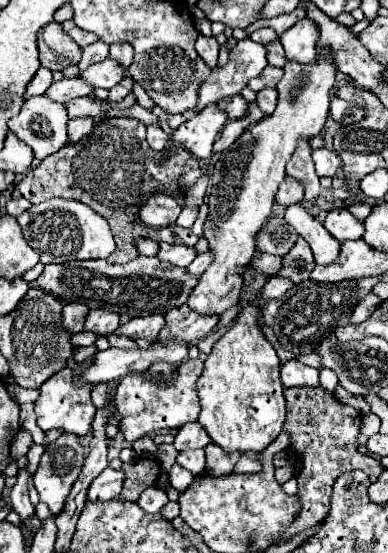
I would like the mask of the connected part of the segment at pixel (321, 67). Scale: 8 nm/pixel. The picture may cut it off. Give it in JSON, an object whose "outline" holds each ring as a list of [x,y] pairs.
{"outline":[[[317,55],[317,65],[287,61],[285,75],[277,85],[277,109],[245,129],[245,133],[225,149],[213,169],[209,187],[209,213],[203,237],[209,241],[213,261],[199,277],[187,305],[201,315],[221,315],[239,303],[243,271],[257,255],[255,239],[273,209],[273,197],[285,179],[285,165],[293,157],[301,139],[311,141],[321,133],[329,117],[329,91],[335,83],[335,65],[329,57]]]}

